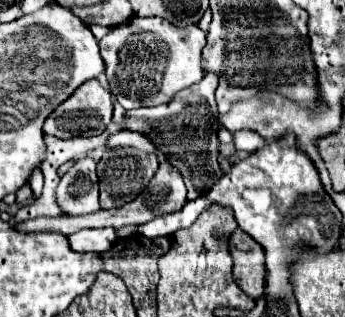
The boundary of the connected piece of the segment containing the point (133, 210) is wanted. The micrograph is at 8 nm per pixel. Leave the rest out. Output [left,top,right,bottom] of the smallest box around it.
[18,161,186,235]

